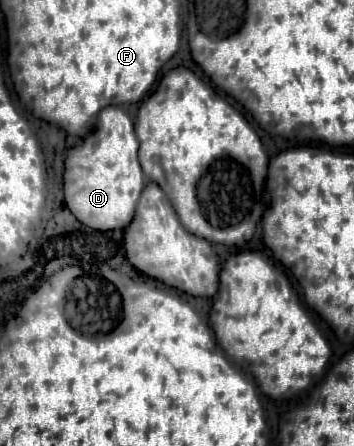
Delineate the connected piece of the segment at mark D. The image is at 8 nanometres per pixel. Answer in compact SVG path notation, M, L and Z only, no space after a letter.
M109 105L97 115L95 131L65 151L63 197L71 213L87 227L97 231L123 229L131 223L139 195L145 187L137 159L139 141L131 117L117 105Z

